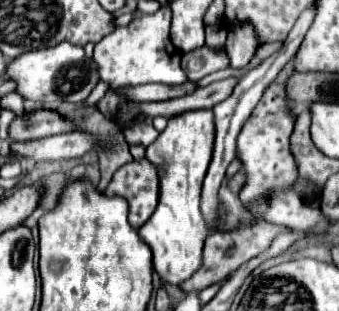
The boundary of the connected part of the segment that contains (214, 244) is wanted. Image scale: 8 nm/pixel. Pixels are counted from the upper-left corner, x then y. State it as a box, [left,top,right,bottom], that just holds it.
[180,221,284,293]

